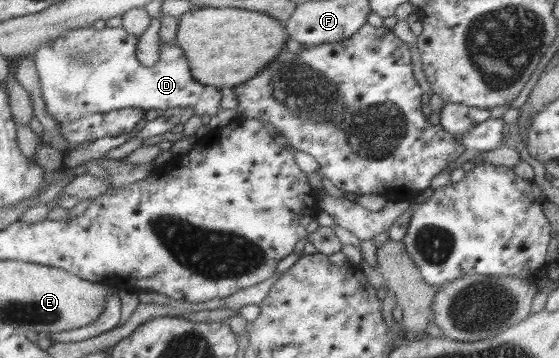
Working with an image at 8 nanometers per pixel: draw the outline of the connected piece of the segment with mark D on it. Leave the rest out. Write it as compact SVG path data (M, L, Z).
M76 28L75 30L64 30L53 40L39 44L32 52L35 63L39 88L44 101L44 110L52 115L56 123L62 125L66 121L72 121L82 115L92 113L105 113L110 110L136 107L139 109L166 110L170 107L192 108L194 115L211 117L220 108L221 90L214 87L206 87L198 83L191 75L188 62L184 52L176 43L165 44L159 41L158 61L154 67L145 68L138 63L135 56L137 43L140 38L127 34L120 28L107 28L94 30L94 28Z

